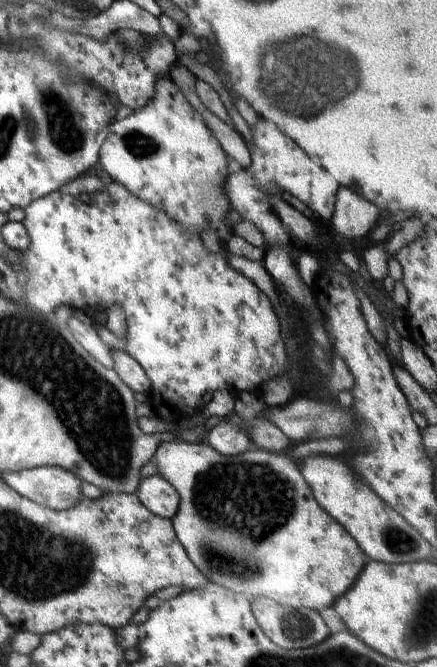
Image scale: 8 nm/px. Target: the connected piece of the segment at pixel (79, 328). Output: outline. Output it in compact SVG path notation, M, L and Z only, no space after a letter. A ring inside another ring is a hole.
M73 316L68 320L68 328L72 332L72 336L76 338L76 342L93 356L102 366L114 369L114 358L110 347L98 336L97 328L90 323L83 323Z

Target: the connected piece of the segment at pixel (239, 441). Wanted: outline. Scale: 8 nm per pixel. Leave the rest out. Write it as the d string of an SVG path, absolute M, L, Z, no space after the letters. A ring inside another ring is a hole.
M222 420L208 431L205 444L224 456L236 456L248 451L250 437L236 424Z

